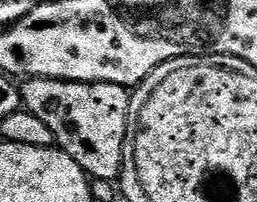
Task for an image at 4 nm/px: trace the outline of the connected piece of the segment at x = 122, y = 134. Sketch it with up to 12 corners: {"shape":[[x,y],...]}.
{"shape":[[24,79],[23,110],[92,179],[121,178],[133,96]]}

